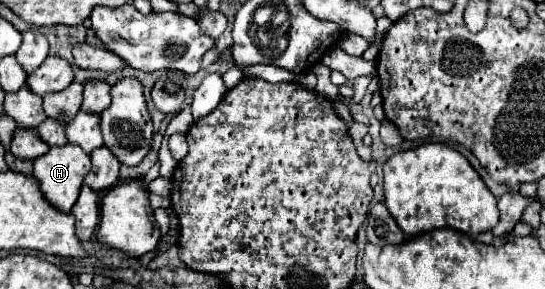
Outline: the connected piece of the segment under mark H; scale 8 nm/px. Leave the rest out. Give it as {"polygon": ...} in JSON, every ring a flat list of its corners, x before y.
{"polygon":[[65,144,61,148,49,148,47,154,39,156,35,160,35,168,33,168,33,176,39,184,39,190,43,194,43,198,55,206,55,210,61,212,69,212,71,206,77,202,79,196,79,188,83,184,83,178,87,176,87,172,91,170,91,160,89,154,85,154,79,146,75,144]]}

